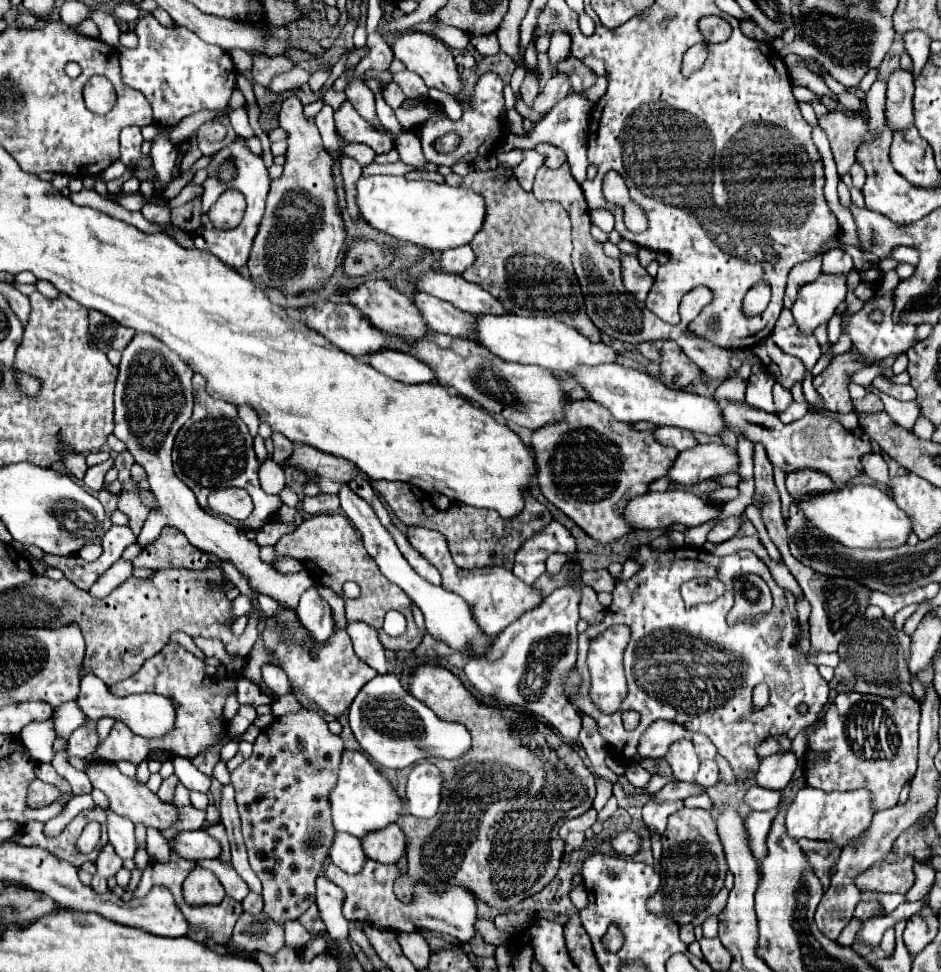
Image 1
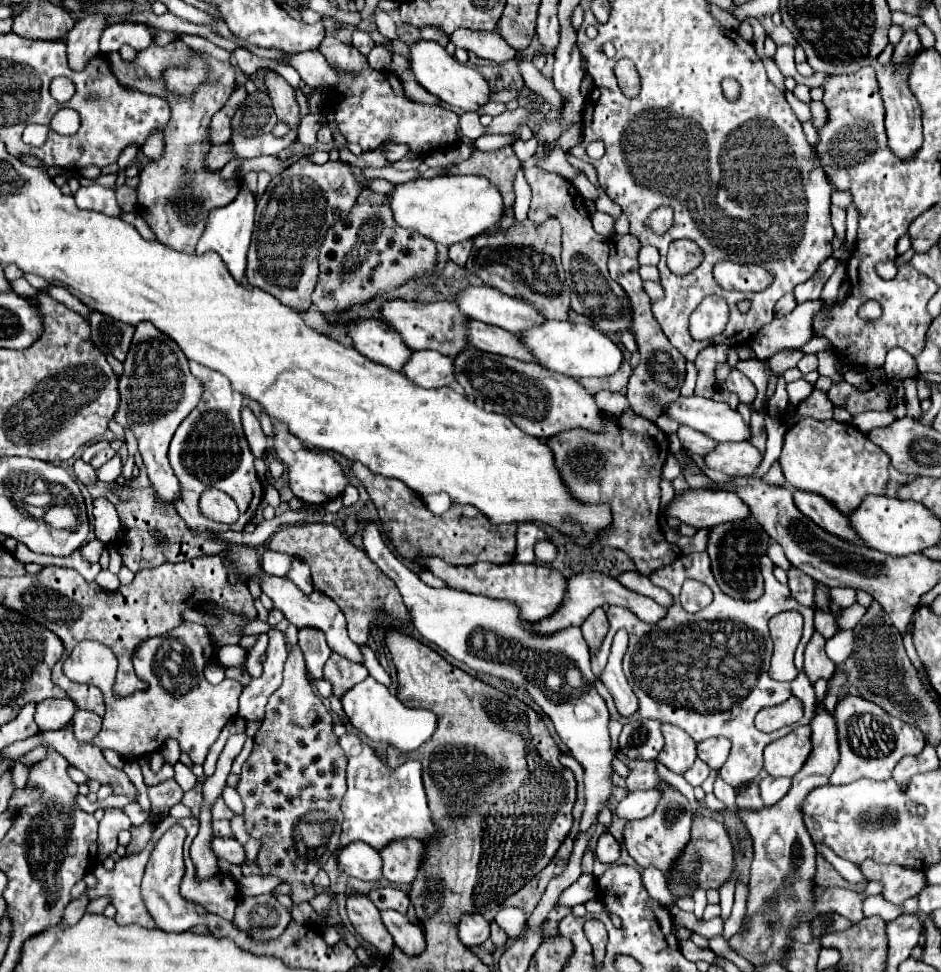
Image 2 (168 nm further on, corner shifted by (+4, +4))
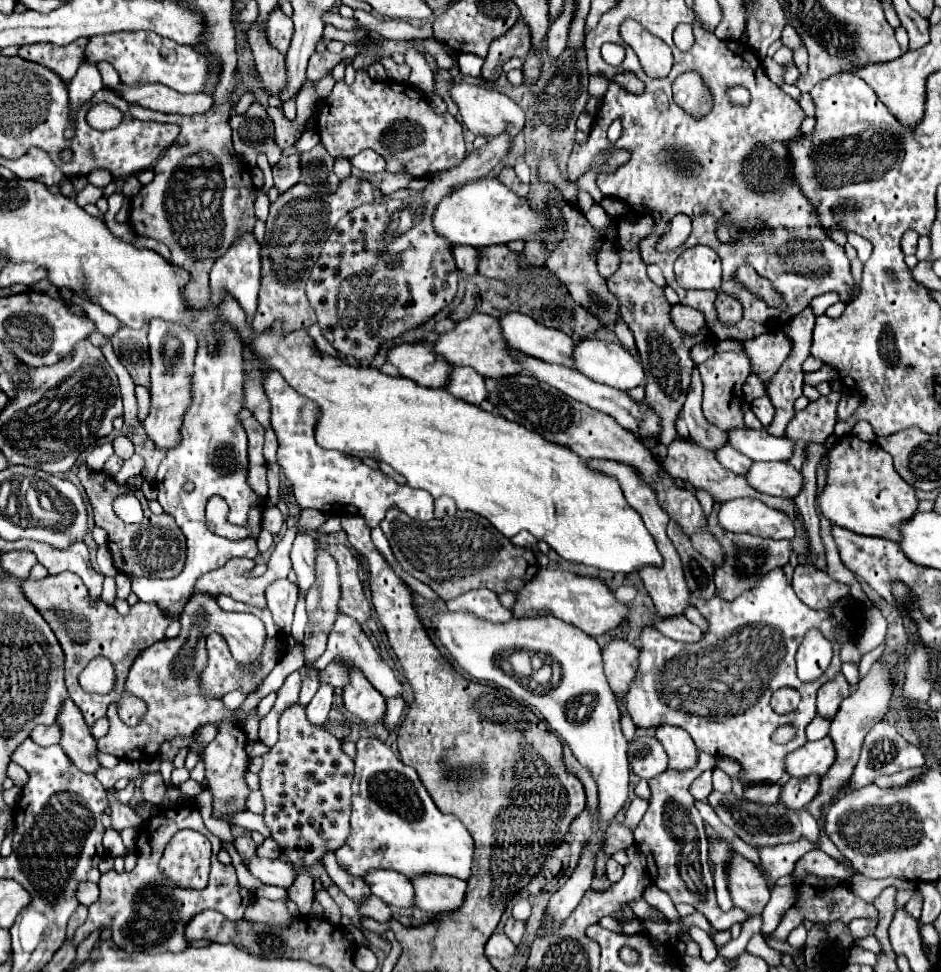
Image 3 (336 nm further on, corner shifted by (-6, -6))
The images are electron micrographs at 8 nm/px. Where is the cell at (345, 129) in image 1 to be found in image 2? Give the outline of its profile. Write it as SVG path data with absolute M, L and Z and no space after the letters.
M325 36L319 46L321 54L339 74L339 86L334 88L335 122L339 132L351 144L359 144L363 150L379 148L387 138L395 142L403 142L411 146L411 152L427 156L429 152L451 146L457 140L457 114L445 110L441 106L415 104L405 98L401 80L393 72L379 72L373 68L359 70L357 78L353 79L349 72L352 66L369 66L367 58L353 46L339 42L335 36Z

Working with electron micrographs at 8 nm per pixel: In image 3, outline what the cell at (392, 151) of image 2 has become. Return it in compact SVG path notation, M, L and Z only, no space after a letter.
M371 150L359 152L349 162L351 162L351 166L355 166L355 168L359 168L363 172L369 172L369 174L375 174L375 172L383 172L385 170L385 160L381 156L377 156L375 152L371 152Z

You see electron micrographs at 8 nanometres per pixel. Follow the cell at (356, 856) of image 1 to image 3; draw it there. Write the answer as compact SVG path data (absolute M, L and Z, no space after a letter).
M375 870L365 876L371 892L379 896L385 904L397 908L411 908L413 906L413 882L407 876L401 876L393 870Z

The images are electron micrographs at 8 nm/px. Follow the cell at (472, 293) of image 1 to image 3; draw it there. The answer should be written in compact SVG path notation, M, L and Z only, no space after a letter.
M519 312L505 314L501 318L501 328L505 340L527 356L575 368L575 364L571 364L571 352L575 342L567 334L545 328L533 318L523 316Z

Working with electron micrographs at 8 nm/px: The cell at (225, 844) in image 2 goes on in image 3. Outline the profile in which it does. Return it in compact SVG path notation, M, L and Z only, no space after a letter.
M255 856L253 860L247 862L249 864L249 872L253 876L257 876L261 882L265 884L273 884L273 886L281 886L281 888L291 888L291 884L295 882L295 866L287 860L269 860L269 858L259 858Z

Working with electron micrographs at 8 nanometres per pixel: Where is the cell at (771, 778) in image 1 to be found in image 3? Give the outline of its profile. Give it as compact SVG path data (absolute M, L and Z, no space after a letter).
M829 736L817 740L817 742L807 742L799 750L791 752L785 758L787 774L795 778L805 778L805 776L825 776L827 770L835 762L835 746Z

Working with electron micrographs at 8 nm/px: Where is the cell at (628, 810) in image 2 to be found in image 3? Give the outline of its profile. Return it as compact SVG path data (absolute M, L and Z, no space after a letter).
M611 822L609 828L605 830L603 836L603 852L605 856L613 856L617 850L625 850L633 844L633 832L629 828L625 828L619 822Z

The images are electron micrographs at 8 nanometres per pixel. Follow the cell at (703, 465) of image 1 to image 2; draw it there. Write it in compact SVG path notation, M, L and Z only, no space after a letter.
M717 442L703 460L707 468L721 470L729 476L747 476L759 466L763 456L749 442Z

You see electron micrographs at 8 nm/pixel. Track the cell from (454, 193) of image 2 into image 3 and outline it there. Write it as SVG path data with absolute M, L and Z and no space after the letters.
M481 178L461 188L455 188L447 198L443 198L433 216L435 230L445 236L451 244L491 246L507 244L513 240L521 242L547 242L549 234L557 230L559 218L549 212L549 208L535 208L527 198L517 196L497 178Z

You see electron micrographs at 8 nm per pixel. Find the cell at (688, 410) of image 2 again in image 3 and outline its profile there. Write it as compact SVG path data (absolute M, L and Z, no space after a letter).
M739 428L729 432L729 444L757 462L787 462L793 456L791 440L771 436L767 430Z

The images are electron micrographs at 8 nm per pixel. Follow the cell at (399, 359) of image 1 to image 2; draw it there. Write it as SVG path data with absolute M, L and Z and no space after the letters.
M435 350L413 352L401 372L405 374L405 378L421 388L441 388L455 380L453 360Z

